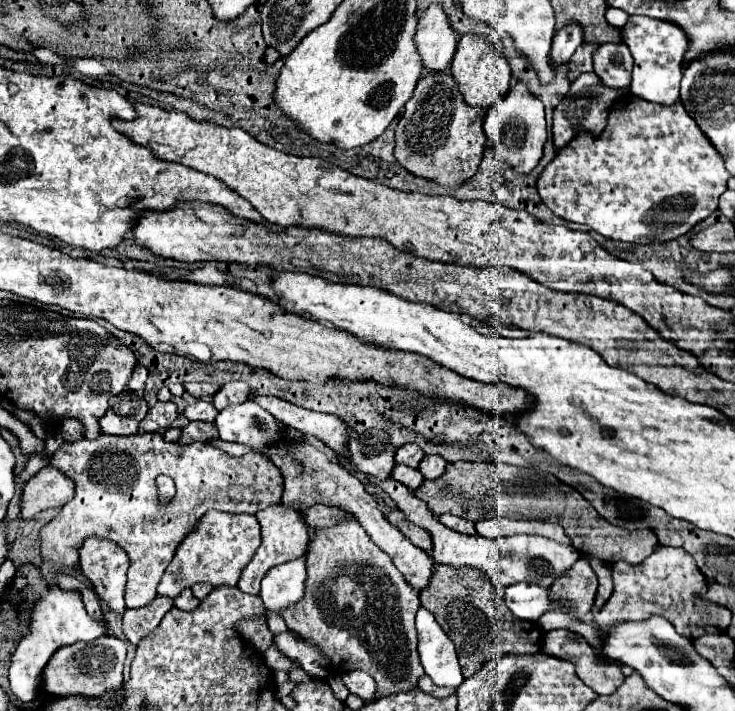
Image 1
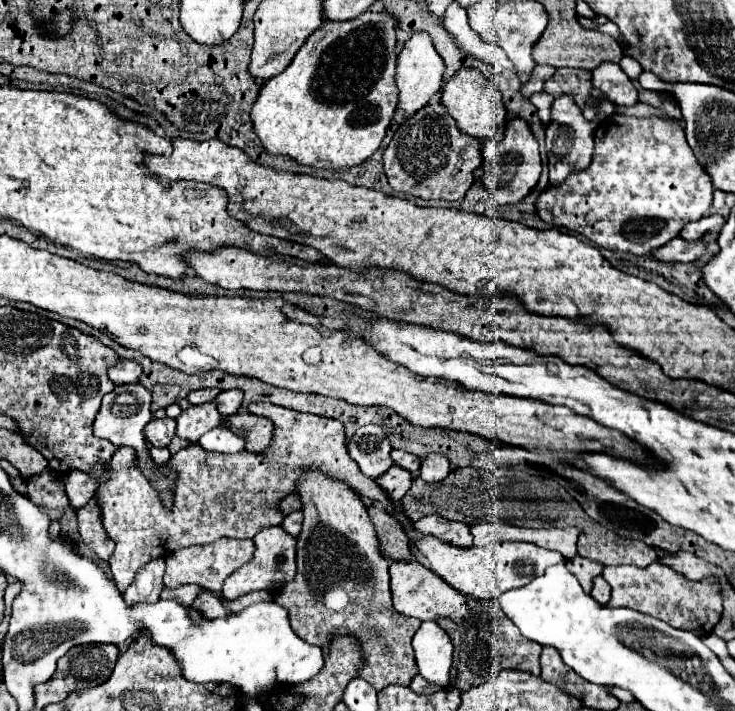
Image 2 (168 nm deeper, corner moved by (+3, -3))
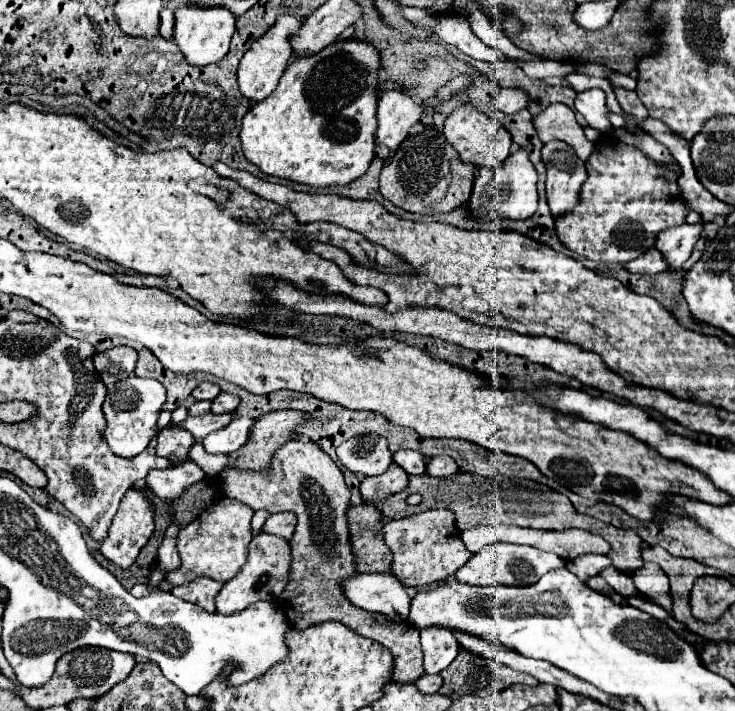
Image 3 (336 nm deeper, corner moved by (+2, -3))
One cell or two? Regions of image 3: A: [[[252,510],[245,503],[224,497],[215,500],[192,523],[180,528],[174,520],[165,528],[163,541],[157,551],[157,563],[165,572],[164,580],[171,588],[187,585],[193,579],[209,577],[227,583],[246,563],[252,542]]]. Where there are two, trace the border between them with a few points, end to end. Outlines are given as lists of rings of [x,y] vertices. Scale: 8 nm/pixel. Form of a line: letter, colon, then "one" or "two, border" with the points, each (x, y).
A: two, border (181, 528), (177, 534), (176, 544), (180, 559), (179, 564), (172, 570), (165, 572)

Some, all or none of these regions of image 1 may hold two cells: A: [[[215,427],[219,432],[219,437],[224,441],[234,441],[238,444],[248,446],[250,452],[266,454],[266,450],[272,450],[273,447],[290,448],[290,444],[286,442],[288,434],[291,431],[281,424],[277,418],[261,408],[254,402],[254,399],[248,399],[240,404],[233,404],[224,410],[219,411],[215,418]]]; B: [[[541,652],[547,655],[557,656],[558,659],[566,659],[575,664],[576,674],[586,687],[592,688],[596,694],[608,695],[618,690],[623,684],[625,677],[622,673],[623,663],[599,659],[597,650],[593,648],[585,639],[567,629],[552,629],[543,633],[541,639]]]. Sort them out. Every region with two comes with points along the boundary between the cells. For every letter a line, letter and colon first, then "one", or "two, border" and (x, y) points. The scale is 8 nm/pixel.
A: one
B: one

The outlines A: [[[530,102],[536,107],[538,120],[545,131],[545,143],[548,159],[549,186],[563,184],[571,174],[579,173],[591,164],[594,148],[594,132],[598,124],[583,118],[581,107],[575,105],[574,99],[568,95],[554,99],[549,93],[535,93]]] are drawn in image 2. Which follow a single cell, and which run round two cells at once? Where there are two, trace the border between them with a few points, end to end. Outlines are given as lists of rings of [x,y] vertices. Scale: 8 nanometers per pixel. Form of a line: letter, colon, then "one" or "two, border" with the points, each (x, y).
A: two, border (554, 99), (550, 110), (551, 122), (546, 128)

